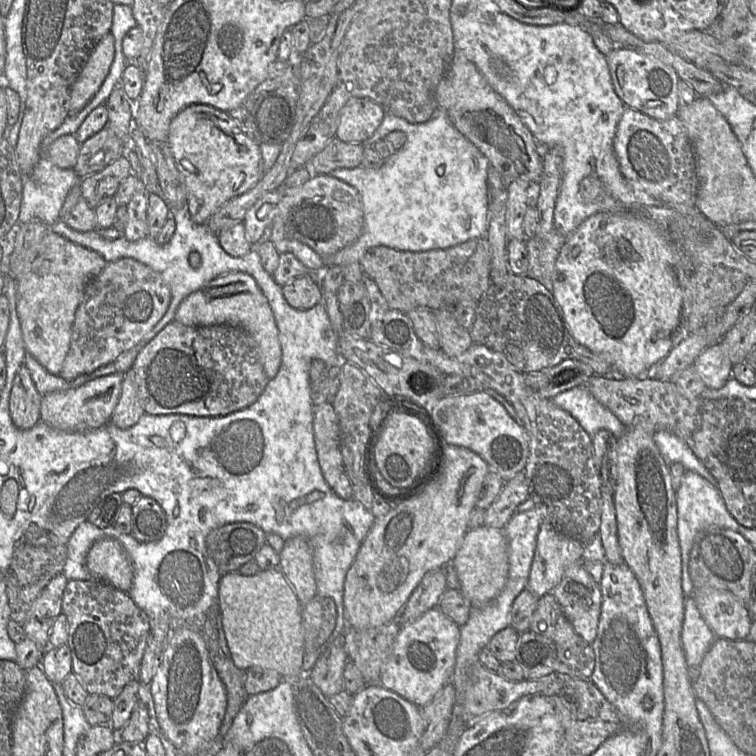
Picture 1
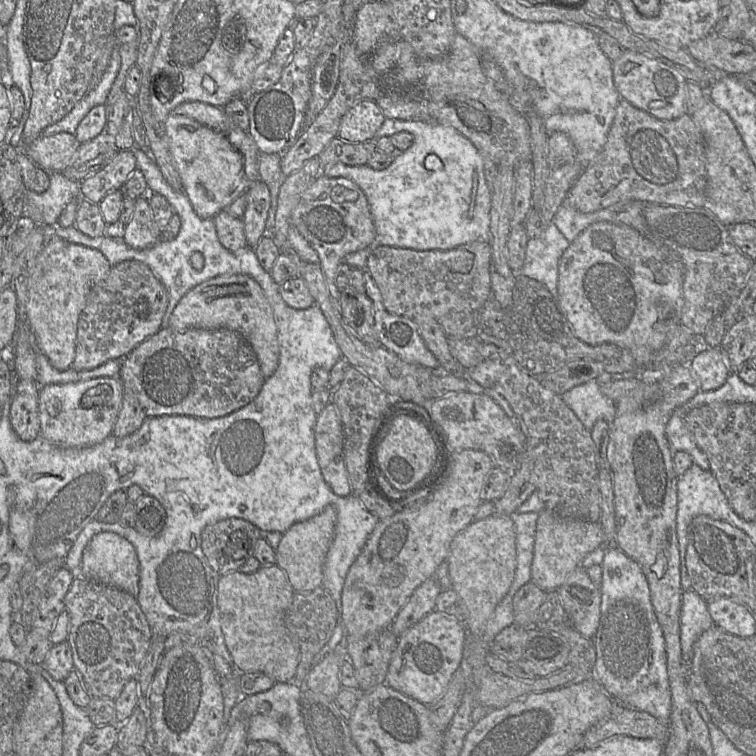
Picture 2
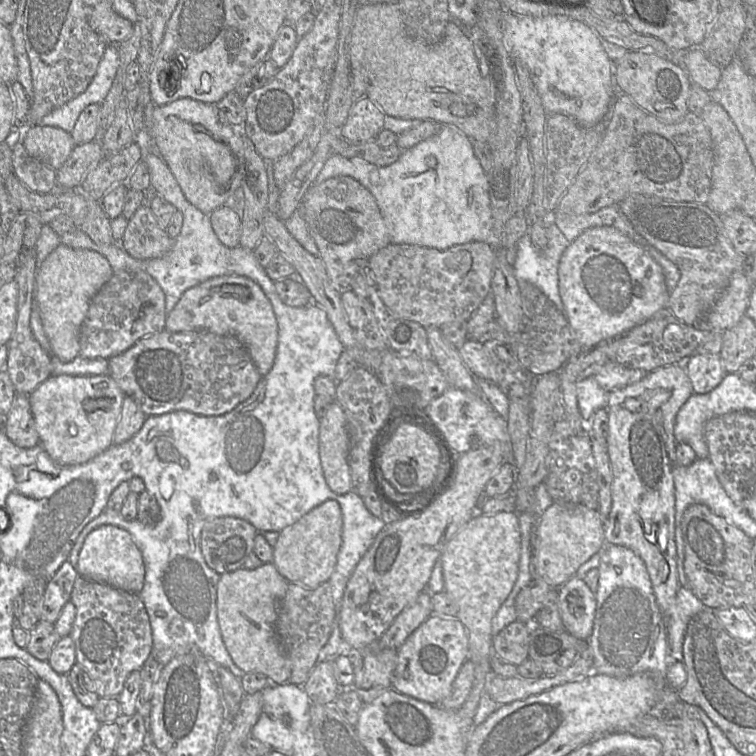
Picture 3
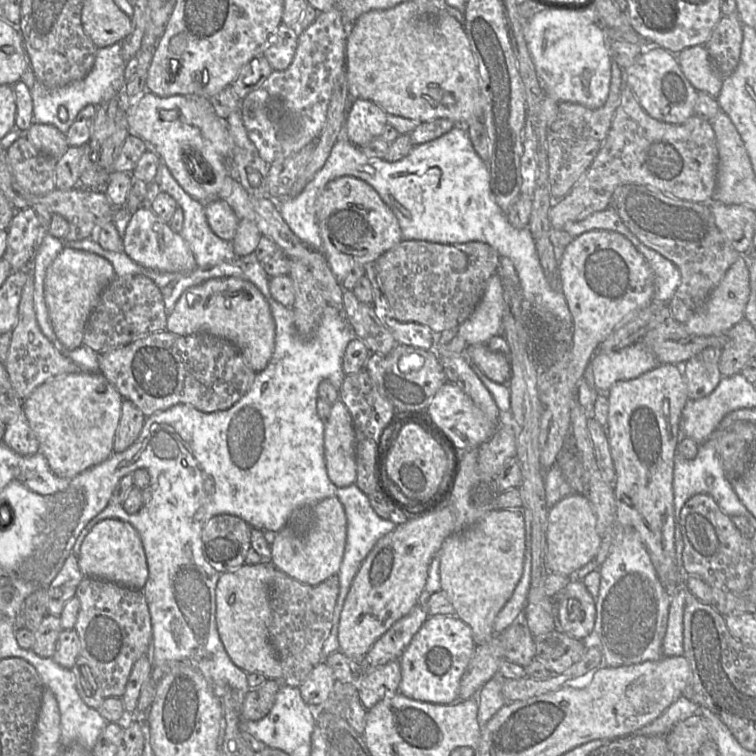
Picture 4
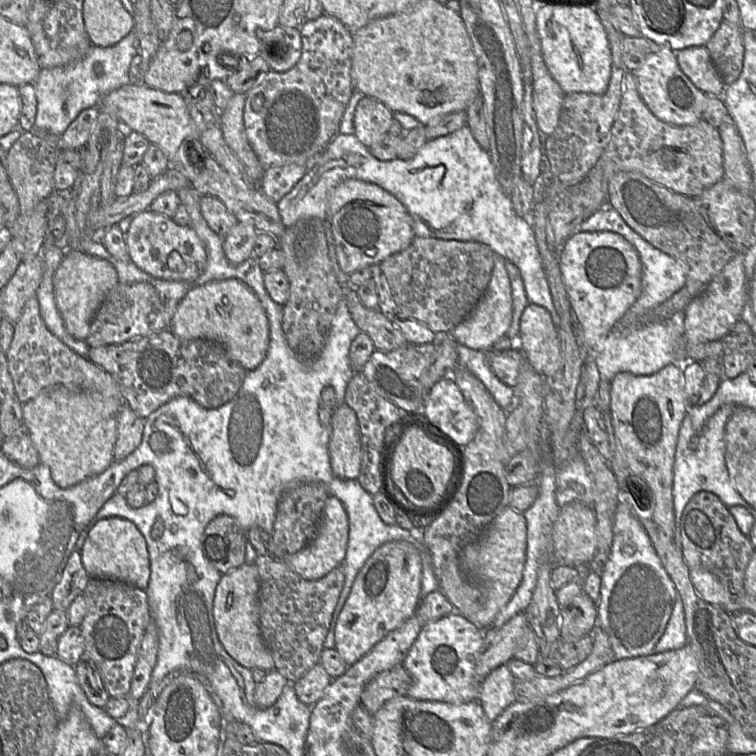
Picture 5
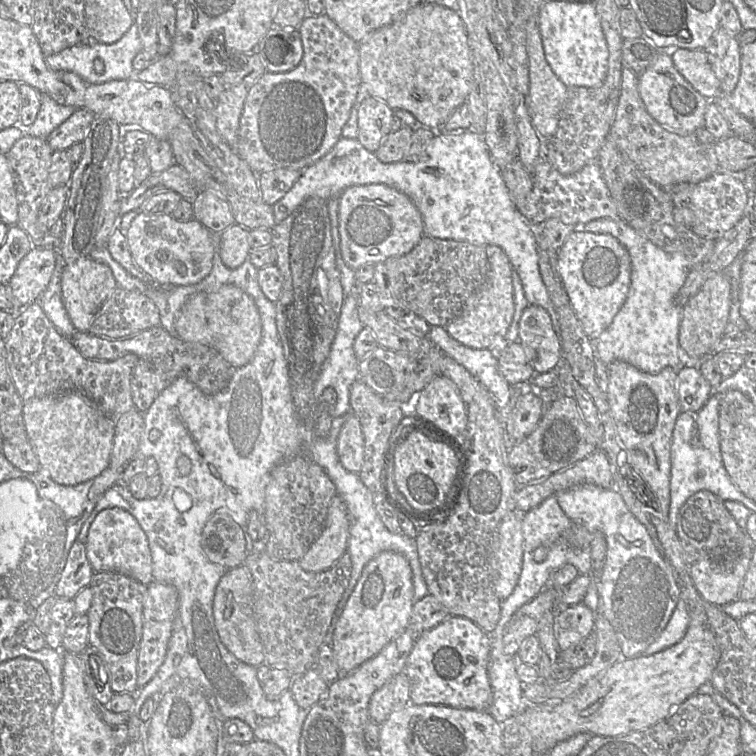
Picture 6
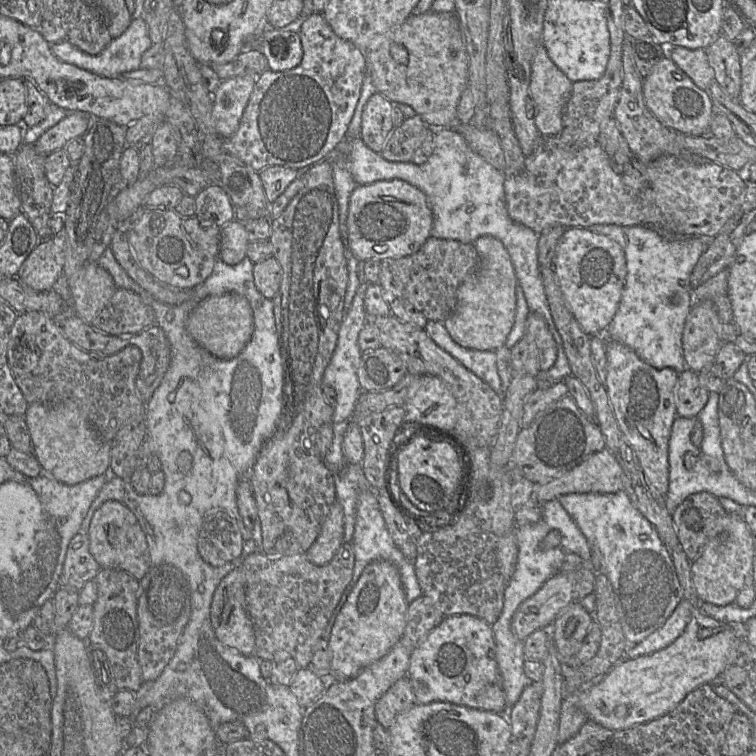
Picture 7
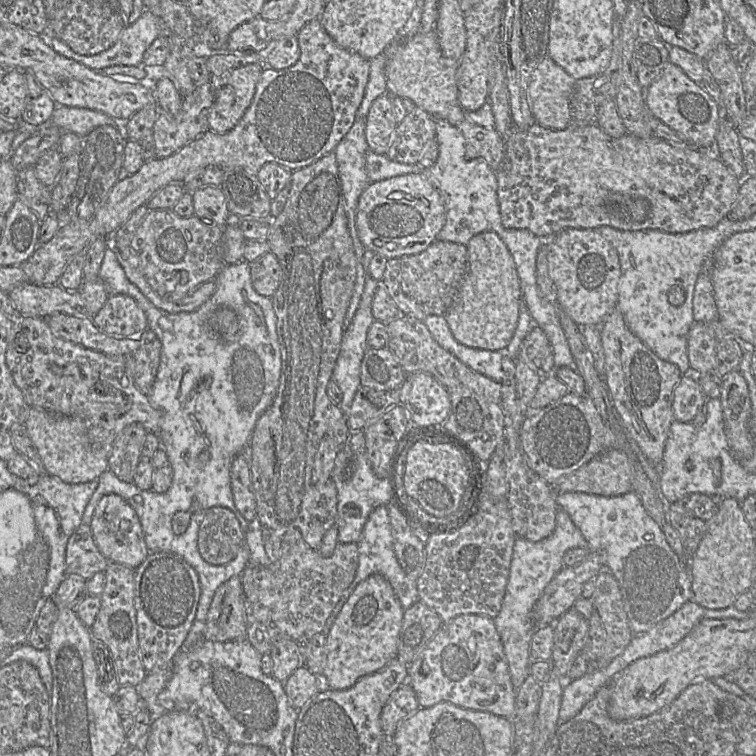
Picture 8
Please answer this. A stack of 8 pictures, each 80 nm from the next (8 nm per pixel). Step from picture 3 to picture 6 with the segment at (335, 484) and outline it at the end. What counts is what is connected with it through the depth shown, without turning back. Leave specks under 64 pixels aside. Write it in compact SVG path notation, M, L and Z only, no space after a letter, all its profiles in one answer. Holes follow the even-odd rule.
M352 412L347 415L337 440L337 455L342 466L359 473L364 462L364 435L358 418Z

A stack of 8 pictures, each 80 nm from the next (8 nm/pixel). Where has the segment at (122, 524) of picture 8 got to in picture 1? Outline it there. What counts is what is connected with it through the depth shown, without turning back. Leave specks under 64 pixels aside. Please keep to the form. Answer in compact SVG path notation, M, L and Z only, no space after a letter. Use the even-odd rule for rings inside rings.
M104 538L97 541L86 558L87 568L94 580L128 592L133 583L133 567L119 541Z

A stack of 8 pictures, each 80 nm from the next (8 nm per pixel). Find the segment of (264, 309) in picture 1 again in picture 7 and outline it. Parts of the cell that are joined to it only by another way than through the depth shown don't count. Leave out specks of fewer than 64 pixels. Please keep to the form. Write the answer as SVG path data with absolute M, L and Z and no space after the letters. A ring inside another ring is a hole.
M236 293L209 296L191 311L185 328L192 339L215 357L228 360L238 356L254 332L253 311L248 300Z

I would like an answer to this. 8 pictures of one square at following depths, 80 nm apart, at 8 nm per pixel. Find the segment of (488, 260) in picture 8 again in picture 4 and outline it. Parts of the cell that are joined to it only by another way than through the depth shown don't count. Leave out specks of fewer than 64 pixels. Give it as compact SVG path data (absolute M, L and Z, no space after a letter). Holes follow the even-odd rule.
M498 272L487 284L480 302L472 314L458 327L467 345L487 344L489 339L502 333L504 311L503 284Z

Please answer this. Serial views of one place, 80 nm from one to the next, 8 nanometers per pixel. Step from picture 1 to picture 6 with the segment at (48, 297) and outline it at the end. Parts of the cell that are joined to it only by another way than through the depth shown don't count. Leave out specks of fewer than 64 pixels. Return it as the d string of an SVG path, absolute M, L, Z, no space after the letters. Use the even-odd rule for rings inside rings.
M81 257L72 264L65 265L61 279L62 300L77 331L89 331L95 315L116 288L116 280L109 266L96 262L90 257Z

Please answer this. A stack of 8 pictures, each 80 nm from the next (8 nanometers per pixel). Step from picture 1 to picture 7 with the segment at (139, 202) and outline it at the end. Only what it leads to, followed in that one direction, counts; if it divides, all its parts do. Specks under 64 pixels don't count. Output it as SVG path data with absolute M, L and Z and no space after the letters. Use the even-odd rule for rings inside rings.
M145 210L135 226L127 232L128 242L139 265L161 282L171 286L192 289L204 282L219 259L221 228L203 225L196 215L182 217L175 210Z

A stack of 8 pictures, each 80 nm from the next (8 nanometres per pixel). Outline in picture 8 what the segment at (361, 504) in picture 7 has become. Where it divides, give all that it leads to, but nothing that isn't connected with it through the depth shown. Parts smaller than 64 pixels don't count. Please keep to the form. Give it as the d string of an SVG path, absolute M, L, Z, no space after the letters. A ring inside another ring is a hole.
M386 506L375 508L369 515L364 525L362 535L358 541L358 567L355 577L350 586L343 592L339 602L333 609L330 617L327 619L322 633L327 637L329 631L341 611L343 605L353 593L357 585L368 578L370 575L379 574L384 577L392 586L397 599L399 600L404 611L419 600L417 581L408 577L398 563L394 552L394 539L392 536L392 527L390 523L389 513Z

